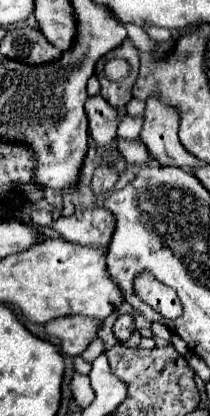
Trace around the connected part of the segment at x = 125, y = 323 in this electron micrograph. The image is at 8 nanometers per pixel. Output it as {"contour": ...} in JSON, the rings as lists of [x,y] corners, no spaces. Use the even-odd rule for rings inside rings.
{"contour":[[[118,316],[112,330],[114,330],[114,336],[118,338],[118,342],[126,342],[134,332],[134,320],[130,320],[130,316]]]}

